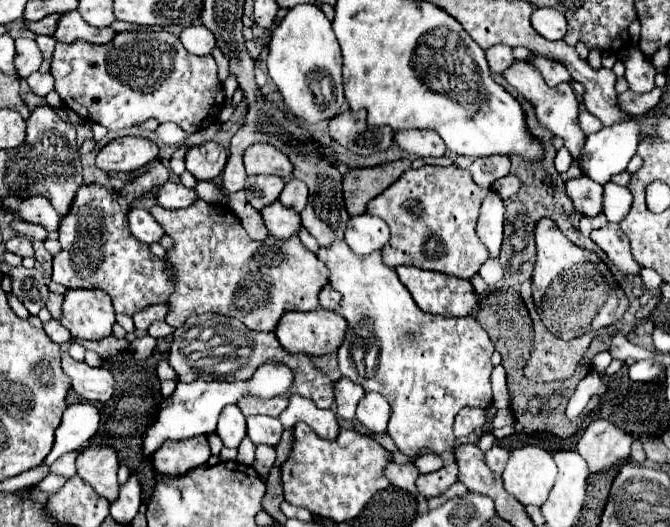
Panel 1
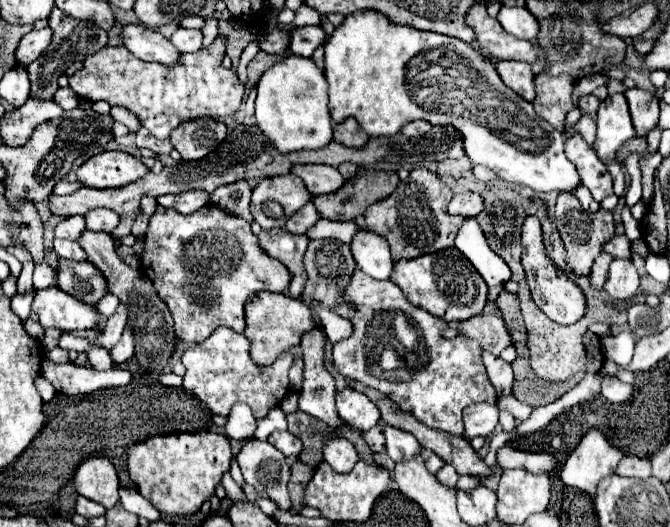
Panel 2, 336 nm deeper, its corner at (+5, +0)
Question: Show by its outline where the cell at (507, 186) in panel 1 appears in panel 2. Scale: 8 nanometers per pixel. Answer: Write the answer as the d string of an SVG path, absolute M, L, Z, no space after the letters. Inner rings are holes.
M458 192L450 206L448 206L448 212L450 214L458 214L458 216L464 216L464 218L472 218L472 216L478 216L484 208L484 198L476 192Z

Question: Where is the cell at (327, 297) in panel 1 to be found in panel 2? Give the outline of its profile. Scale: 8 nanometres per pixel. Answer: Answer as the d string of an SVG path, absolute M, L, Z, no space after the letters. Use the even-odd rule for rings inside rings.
M252 222L252 232L260 238L260 246L276 260L280 260L292 274L290 296L302 298L302 290L306 284L306 268L304 268L304 252L308 248L308 236L292 236L292 232L284 228L264 230L260 224Z

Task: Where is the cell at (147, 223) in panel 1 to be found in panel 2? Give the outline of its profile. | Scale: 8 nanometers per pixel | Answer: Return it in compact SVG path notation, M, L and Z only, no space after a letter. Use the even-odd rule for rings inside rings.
M104 208L90 210L84 218L86 218L86 228L96 230L96 232L108 232L108 234L112 234L114 228L120 224L120 216L116 212L104 210Z

